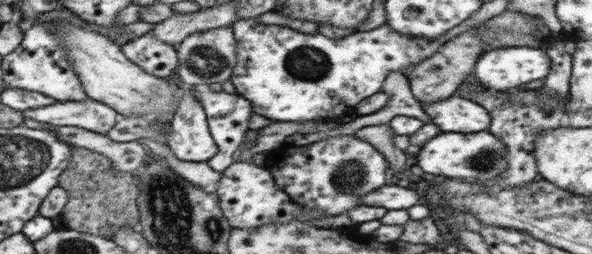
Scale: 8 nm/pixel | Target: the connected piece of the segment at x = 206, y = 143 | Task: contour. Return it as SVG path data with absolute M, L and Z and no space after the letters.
M188 87L184 89L184 94L181 94L178 108L171 117L168 126L170 134L167 137L166 144L177 159L181 159L181 161L207 162L218 152L218 145L210 132L203 104L195 94L191 93Z

